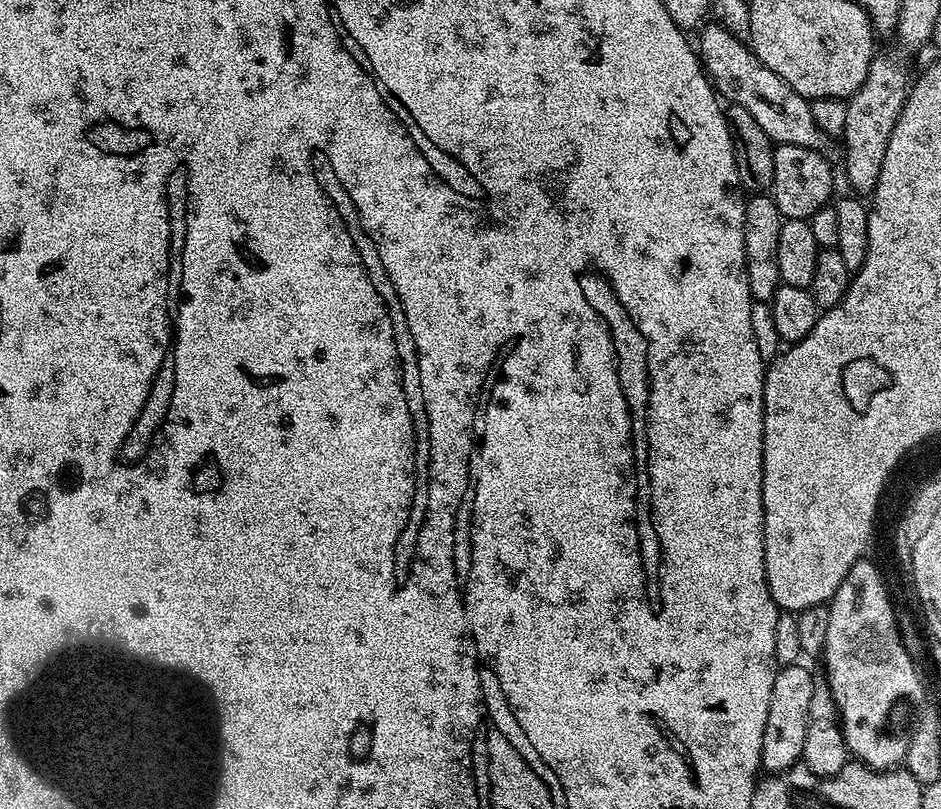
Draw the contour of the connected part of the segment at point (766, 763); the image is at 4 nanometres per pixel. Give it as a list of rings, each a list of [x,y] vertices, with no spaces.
[[[803,663],[783,665],[777,671],[774,678],[774,690],[770,690],[770,710],[766,714],[766,726],[762,734],[762,750],[760,762],[763,771],[768,774],[783,774],[790,768],[797,767],[801,763],[806,742],[806,726],[810,718],[810,698],[814,698],[814,690],[818,686],[818,680],[812,677],[808,668],[803,668]]]

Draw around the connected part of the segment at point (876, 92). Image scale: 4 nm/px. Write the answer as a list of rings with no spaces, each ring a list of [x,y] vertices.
[[[896,52],[885,56],[873,55],[872,65],[866,74],[866,82],[846,103],[846,126],[842,143],[844,143],[844,176],[853,193],[871,194],[878,186],[878,174],[882,174],[882,162],[886,159],[886,145],[890,143],[890,134],[902,114],[902,106],[908,100],[910,75],[908,64]]]

